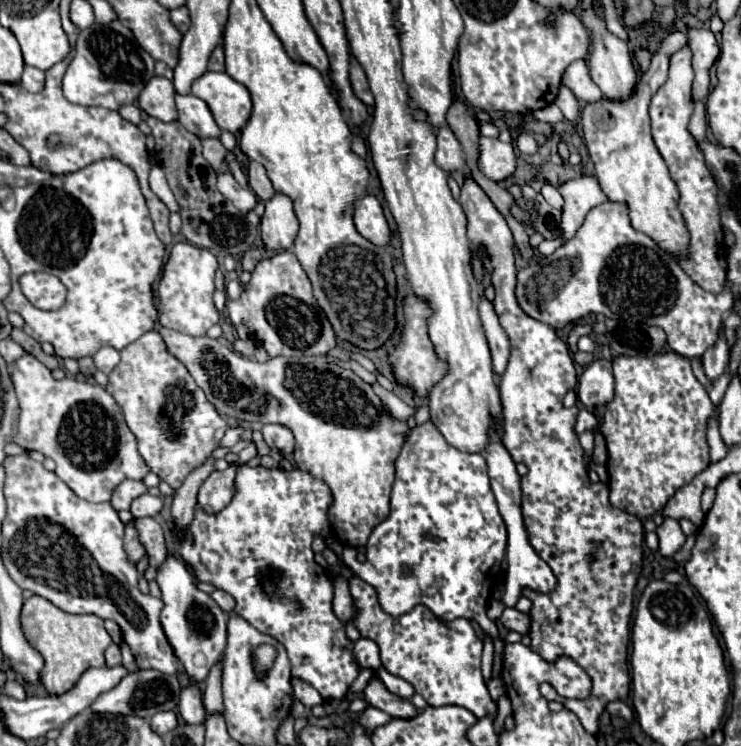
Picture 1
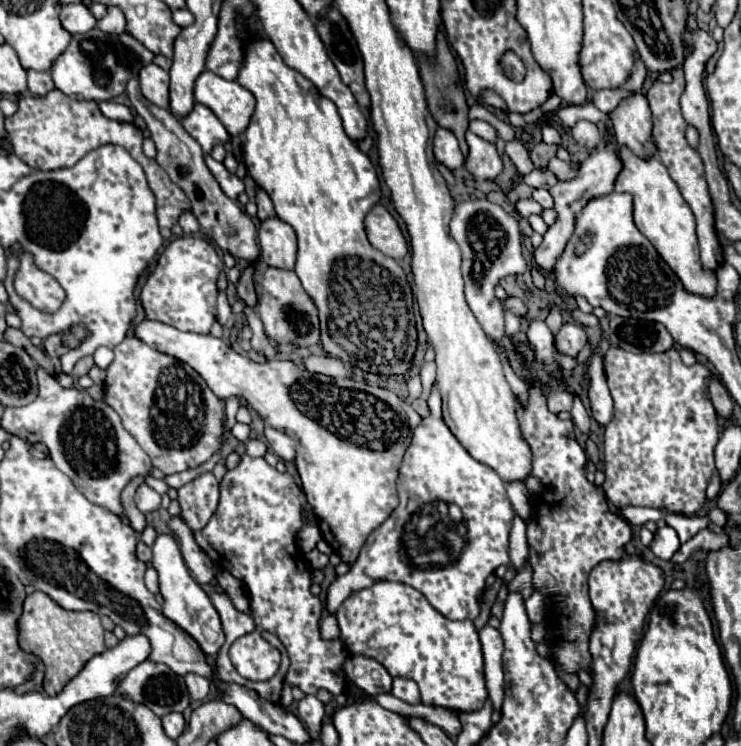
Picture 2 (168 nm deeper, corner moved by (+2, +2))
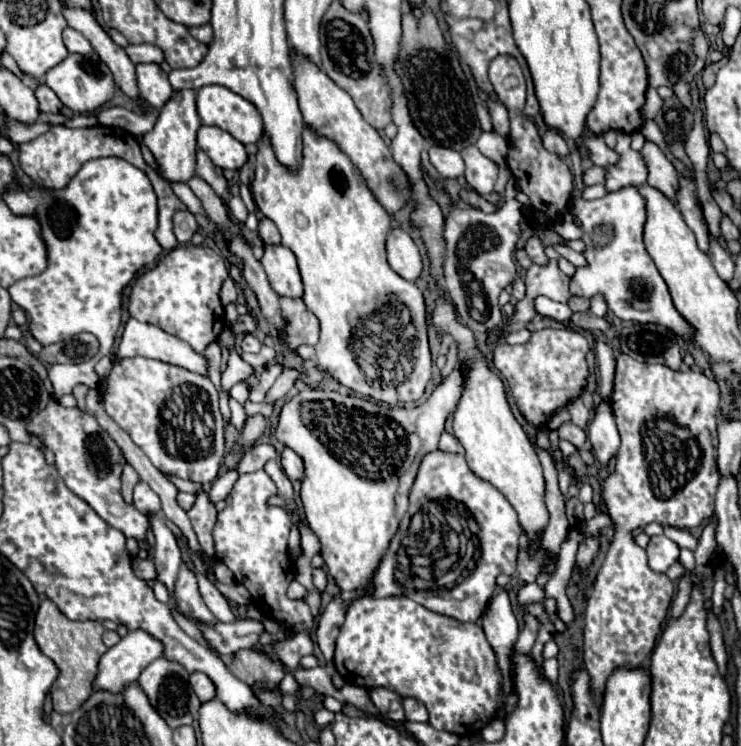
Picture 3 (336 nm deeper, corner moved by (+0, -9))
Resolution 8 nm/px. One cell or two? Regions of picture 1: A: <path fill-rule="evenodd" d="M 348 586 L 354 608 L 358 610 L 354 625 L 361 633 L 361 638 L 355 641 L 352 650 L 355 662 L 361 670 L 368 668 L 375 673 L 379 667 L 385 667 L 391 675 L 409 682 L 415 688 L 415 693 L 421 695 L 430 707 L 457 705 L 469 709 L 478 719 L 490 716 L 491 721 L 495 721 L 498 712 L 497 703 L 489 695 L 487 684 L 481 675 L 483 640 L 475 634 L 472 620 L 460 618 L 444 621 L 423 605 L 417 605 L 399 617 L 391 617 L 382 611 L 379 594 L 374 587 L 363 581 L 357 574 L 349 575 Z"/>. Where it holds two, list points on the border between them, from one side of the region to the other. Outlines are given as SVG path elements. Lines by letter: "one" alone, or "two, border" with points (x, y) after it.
A: two, border (361, 637), (370, 638), (376, 644), (379, 649), (379, 658), (382, 666)

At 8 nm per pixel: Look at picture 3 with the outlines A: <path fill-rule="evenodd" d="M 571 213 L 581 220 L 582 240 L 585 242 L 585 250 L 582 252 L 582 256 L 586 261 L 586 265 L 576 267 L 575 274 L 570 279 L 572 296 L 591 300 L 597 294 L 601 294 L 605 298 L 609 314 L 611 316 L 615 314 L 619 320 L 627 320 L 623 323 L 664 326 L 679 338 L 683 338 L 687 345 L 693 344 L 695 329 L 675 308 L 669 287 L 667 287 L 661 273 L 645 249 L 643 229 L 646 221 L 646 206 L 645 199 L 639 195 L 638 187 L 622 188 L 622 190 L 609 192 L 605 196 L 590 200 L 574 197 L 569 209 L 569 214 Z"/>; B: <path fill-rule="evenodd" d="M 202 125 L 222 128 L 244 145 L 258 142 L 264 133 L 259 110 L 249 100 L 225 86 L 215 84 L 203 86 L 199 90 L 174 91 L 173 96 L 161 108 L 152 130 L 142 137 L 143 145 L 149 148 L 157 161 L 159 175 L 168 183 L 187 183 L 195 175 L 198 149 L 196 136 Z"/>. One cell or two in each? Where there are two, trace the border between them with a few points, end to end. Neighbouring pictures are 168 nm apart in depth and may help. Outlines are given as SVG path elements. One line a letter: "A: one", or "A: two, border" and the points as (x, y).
A: one
B: two, border (196, 90), (195, 106), (202, 124)

